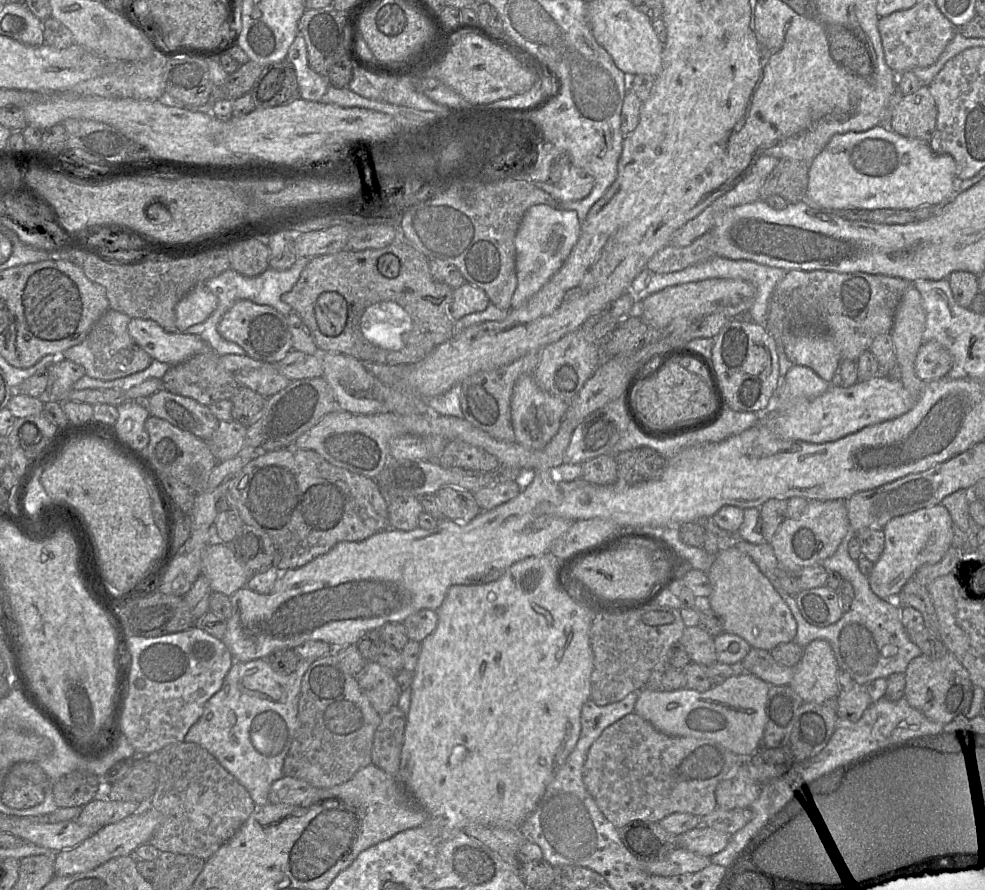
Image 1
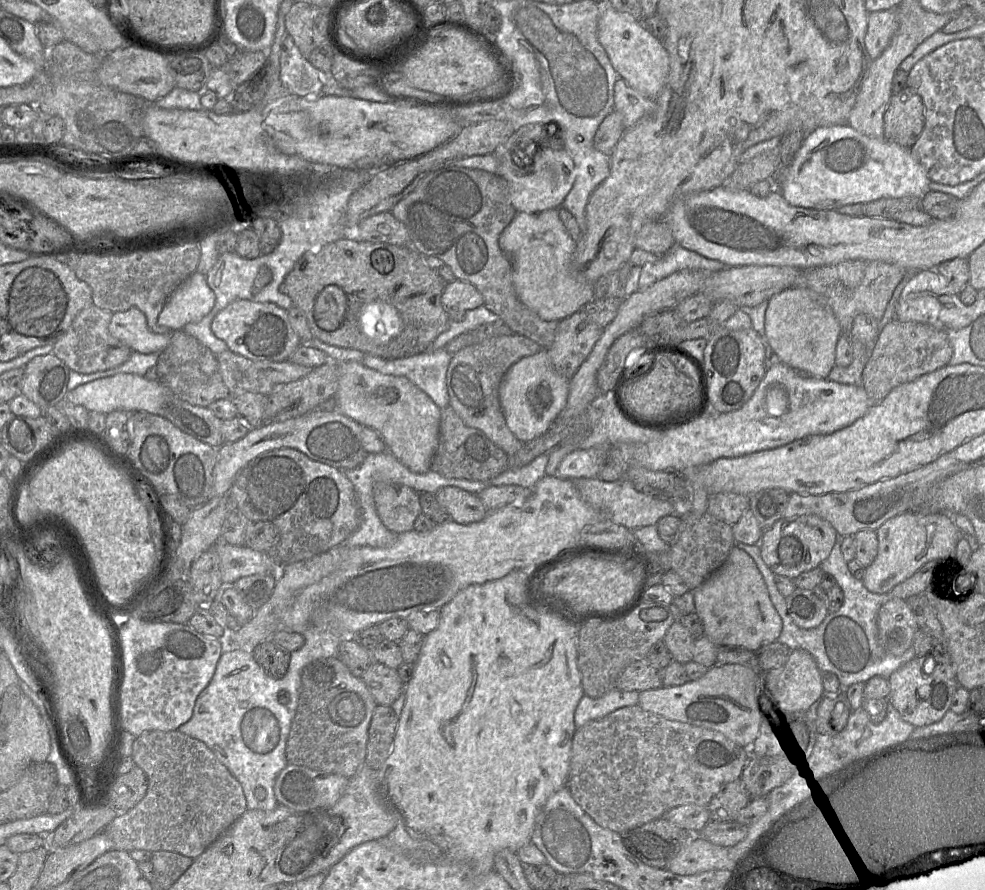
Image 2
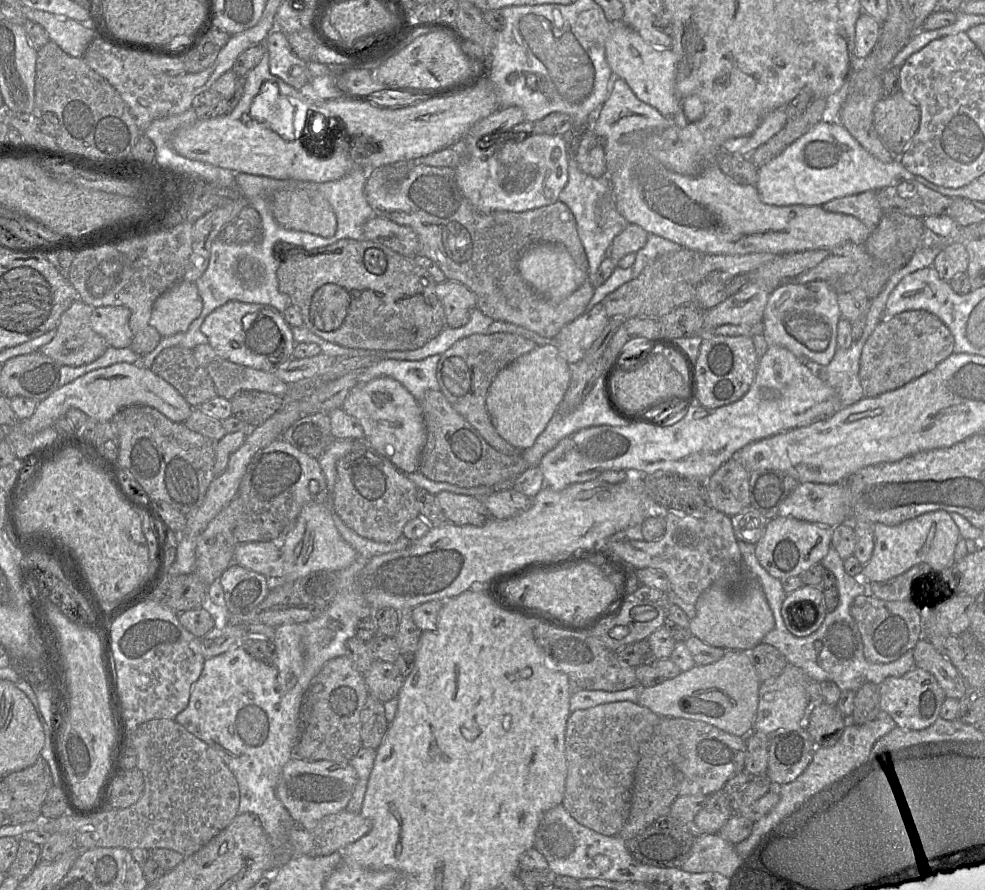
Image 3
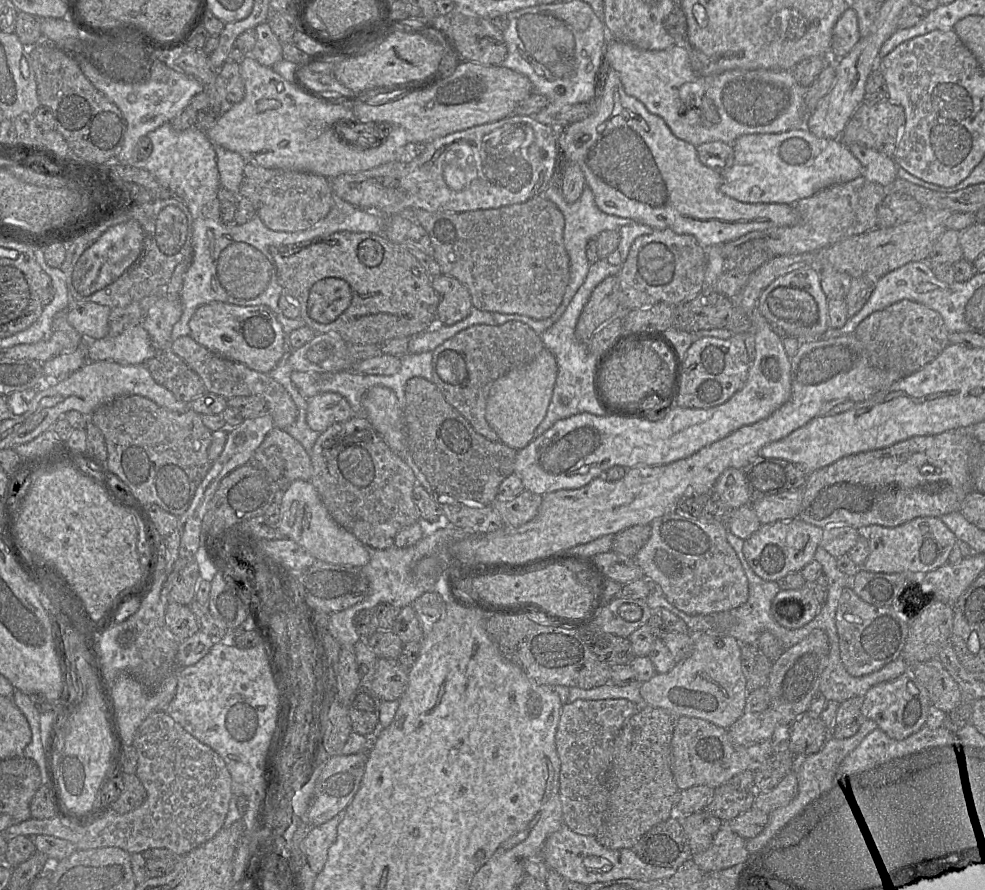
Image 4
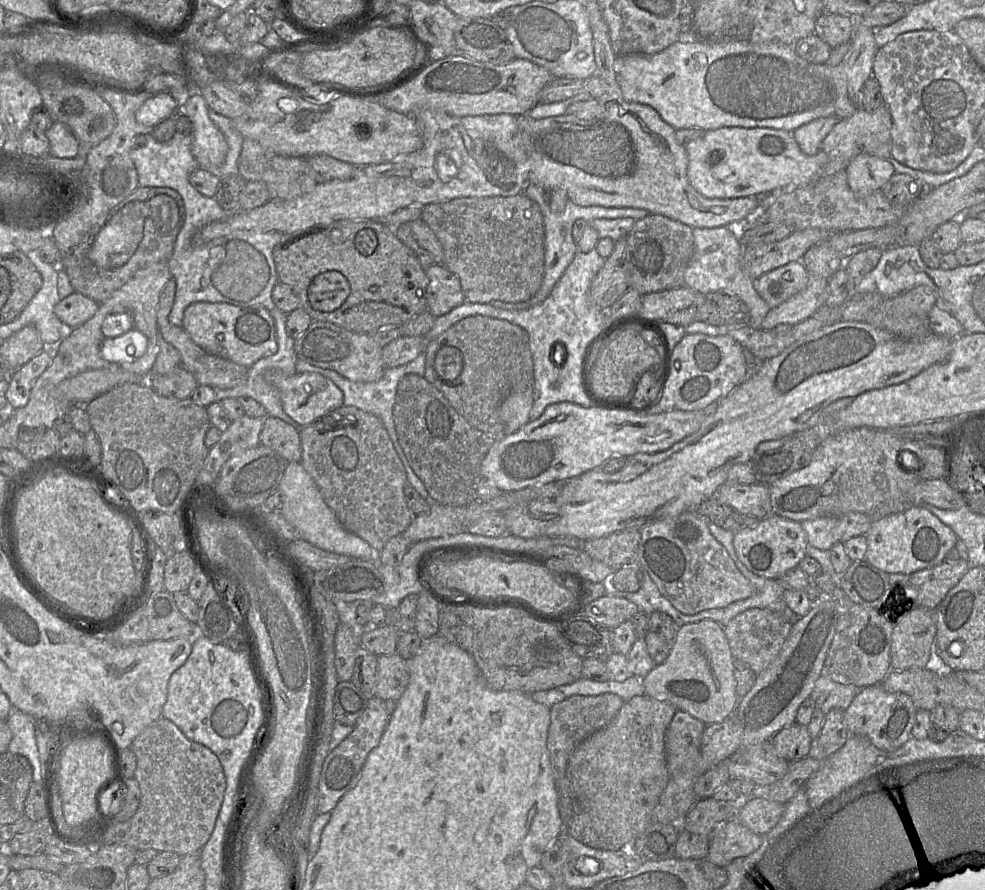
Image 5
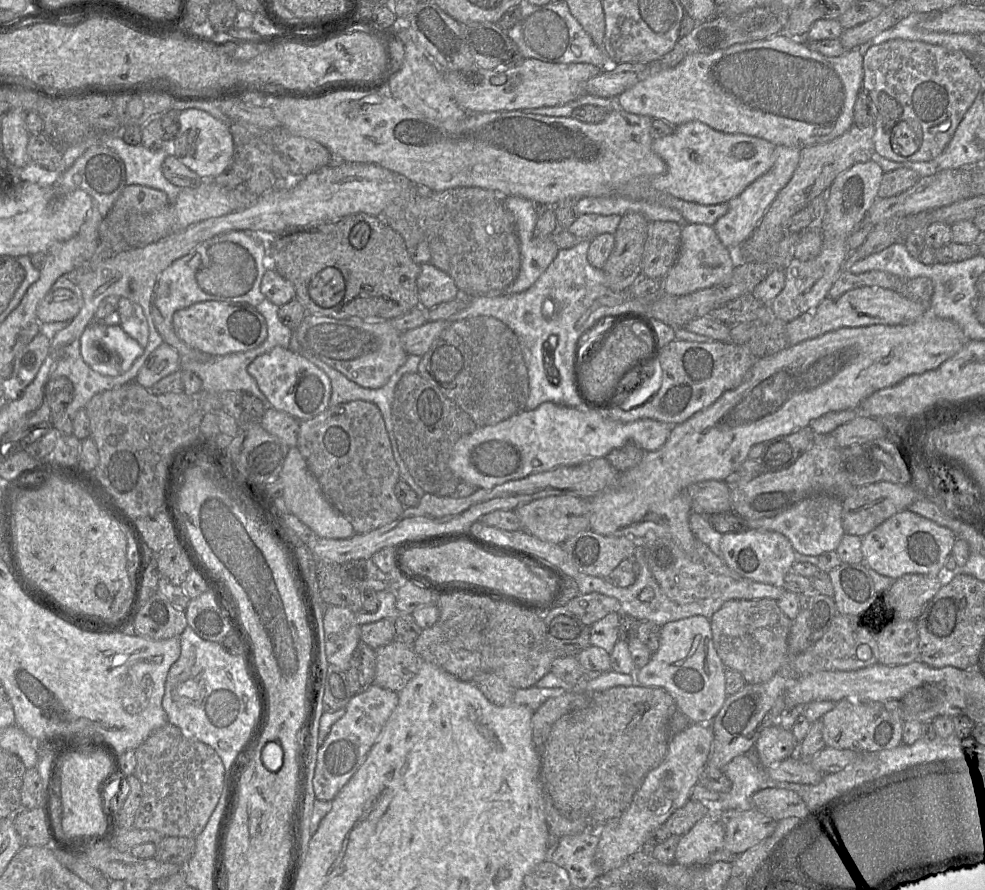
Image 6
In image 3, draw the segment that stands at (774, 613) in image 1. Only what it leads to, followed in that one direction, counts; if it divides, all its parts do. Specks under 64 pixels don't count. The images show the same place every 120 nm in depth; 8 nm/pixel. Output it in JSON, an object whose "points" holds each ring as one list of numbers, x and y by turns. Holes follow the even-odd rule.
{"points":[[750,582,742,595,734,595,730,586,712,584,698,598,696,616,690,622,692,635,726,650,750,651,775,627,773,612,760,585]]}

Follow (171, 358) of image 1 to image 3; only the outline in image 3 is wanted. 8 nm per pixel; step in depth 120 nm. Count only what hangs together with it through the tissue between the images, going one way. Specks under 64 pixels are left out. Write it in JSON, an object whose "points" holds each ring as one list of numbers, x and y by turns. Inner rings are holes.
{"points":[[124,306,95,307,90,324,109,347,129,348,132,343,130,316,130,310]]}

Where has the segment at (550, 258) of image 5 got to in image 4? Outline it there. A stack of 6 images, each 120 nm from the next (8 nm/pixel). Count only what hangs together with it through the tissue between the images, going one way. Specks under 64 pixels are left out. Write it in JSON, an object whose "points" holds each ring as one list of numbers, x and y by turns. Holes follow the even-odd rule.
{"points":[[558,159,557,168,553,177,551,178,546,190,541,193,544,194,548,200,552,201,563,213,565,219,563,240,564,246,569,256,569,283,567,285,561,305,556,312,551,316,553,318,553,324,561,317,566,310,570,301,577,293,579,288,584,283,590,263,586,255,587,244,590,240,595,239,601,232,606,230,618,230,621,226,629,225,635,222,630,218,619,217,616,215,607,214,601,211,594,200,592,190,585,186,580,197,574,202,567,202,561,192,561,184,565,175,565,162]]}

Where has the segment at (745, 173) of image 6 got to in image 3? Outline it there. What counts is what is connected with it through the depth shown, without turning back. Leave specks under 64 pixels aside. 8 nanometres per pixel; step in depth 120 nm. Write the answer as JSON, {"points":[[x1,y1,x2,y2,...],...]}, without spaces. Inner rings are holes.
{"points":[[820,121,795,140,782,153,758,168,755,187,762,202,776,206,822,206,835,198,858,194,868,190,880,190,900,179,910,179,910,173,896,158,884,163,866,151,839,122]]}

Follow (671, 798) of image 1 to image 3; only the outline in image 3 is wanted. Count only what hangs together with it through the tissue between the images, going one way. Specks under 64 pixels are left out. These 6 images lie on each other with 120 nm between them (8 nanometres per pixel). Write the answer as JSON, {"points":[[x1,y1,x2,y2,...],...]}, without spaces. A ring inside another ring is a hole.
{"points":[[630,701,609,702,576,710,570,713,566,723,567,776,561,804,579,824,605,836,619,834,631,808,632,785,640,759,640,746,656,736,664,740,667,758,679,774,679,796,708,796,723,789,730,778,743,771,746,738,729,734,706,722,661,716]]}

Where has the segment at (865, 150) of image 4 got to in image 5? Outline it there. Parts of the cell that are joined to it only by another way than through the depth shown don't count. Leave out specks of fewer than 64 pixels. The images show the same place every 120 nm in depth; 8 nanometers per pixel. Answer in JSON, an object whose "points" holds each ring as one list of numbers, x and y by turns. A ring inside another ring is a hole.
{"points":[[868,154,854,157,845,168,852,192,859,196,881,191,894,174,892,165,885,159]]}

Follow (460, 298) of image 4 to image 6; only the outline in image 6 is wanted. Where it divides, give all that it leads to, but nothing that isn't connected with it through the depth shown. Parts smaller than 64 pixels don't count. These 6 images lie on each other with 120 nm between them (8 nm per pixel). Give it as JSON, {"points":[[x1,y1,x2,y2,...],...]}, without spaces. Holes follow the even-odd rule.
{"points":[[431,263,420,264,417,290,419,307,424,310,449,302,461,293,449,273,439,270]]}

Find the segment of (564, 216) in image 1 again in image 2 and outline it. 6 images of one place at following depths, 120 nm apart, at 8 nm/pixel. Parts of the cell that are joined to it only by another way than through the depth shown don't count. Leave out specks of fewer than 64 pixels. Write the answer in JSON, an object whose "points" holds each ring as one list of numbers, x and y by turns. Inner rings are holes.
{"points":[[558,208,540,213,517,212,499,238,512,266,518,299,545,321,561,321,594,299,593,283,574,266,576,242,562,223]]}

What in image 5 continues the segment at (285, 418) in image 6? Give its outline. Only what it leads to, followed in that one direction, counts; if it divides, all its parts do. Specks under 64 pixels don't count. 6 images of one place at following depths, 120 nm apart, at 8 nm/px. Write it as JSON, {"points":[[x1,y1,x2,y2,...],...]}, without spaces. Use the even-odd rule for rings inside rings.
{"points":[[266,415,260,433,260,444,269,447,287,462,300,462,302,457,299,428,280,418]]}

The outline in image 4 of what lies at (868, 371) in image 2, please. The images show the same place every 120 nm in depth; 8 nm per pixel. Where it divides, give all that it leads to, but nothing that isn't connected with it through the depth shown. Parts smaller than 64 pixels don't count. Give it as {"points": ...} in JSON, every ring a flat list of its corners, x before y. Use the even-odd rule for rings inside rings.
{"points":[[901,300,873,312,860,322,855,336,865,347,871,365,888,374,898,374,898,379,931,362,950,344,942,317,927,306,911,300]]}

